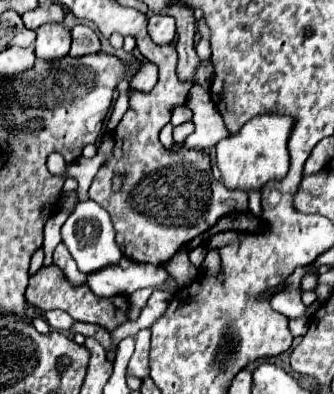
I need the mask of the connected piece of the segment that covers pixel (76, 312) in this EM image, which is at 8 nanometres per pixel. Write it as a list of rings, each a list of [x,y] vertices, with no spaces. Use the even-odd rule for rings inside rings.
[[[52,265],[52,267],[42,267],[36,275],[30,277],[28,289],[26,289],[26,301],[36,305],[42,311],[50,311],[50,309],[62,309],[66,311],[74,321],[82,321],[82,323],[94,323],[100,327],[106,327],[108,331],[114,331],[118,325],[122,325],[128,319],[128,301],[122,295],[116,297],[96,297],[88,285],[82,287],[72,287],[66,277],[62,275],[62,271]]]

